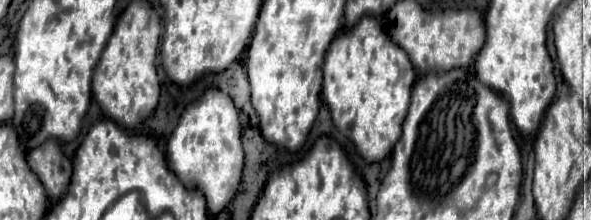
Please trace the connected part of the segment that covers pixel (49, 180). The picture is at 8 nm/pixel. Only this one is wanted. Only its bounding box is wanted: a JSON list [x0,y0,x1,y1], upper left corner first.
[27,141,73,203]

